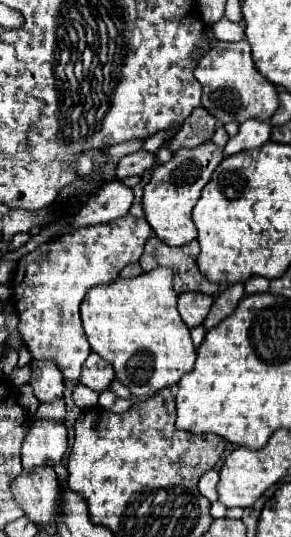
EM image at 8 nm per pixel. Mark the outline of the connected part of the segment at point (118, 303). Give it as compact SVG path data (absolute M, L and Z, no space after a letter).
M156 268L132 280L114 280L94 286L80 306L92 352L112 364L116 378L130 388L132 396L150 398L162 388L174 386L196 364L190 328L176 310L178 294L170 284L172 272L168 268Z

